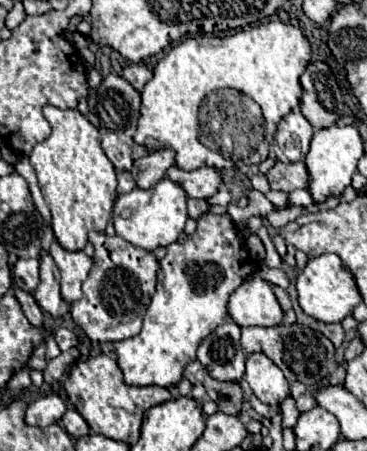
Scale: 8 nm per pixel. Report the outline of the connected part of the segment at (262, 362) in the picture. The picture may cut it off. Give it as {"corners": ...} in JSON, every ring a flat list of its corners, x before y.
{"corners":[[262,352,246,356,244,380,264,404,278,406,286,396,290,396,290,384,282,370]]}

